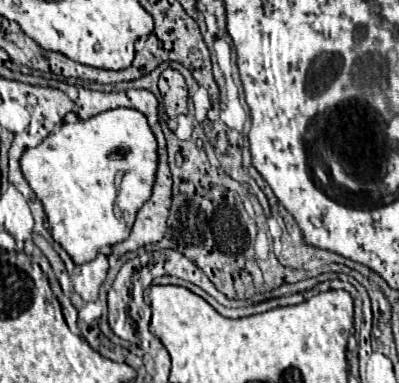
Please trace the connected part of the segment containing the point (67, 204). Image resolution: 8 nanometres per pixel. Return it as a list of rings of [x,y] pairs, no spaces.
[[[110,109],[74,125],[64,123],[38,147],[26,149],[20,159],[28,185],[44,205],[52,239],[64,247],[74,263],[88,263],[102,247],[112,247],[128,237],[136,211],[150,199],[156,165],[156,137],[148,127],[146,117],[136,109]]]

